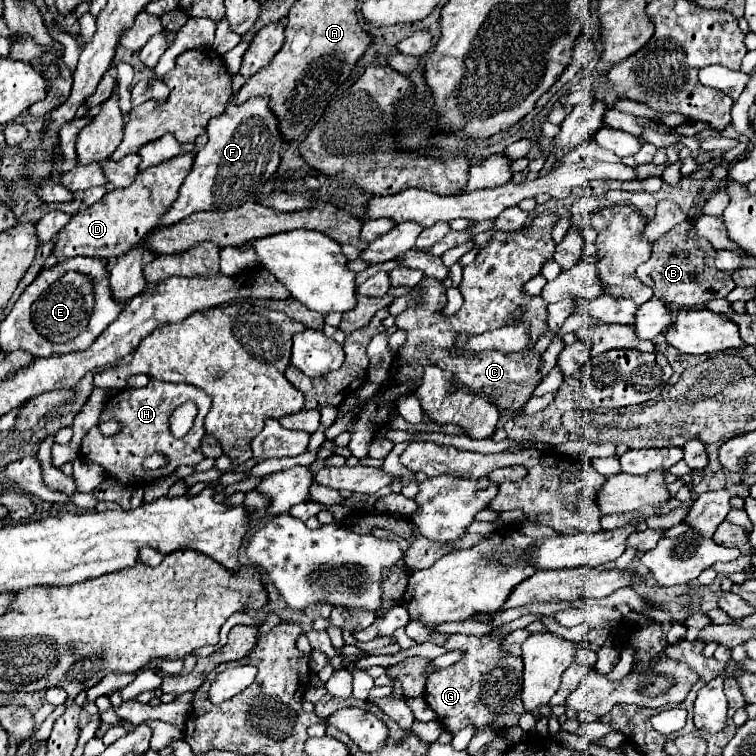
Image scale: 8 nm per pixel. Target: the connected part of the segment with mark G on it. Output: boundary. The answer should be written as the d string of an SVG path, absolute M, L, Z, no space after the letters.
M452 634L446 642L446 650L460 650L462 658L438 672L432 672L428 676L426 682L426 702L430 704L430 708L438 714L438 720L450 730L450 732L458 732L460 728L474 724L478 730L484 726L494 724L496 728L510 728L518 724L518 716L524 712L522 708L522 700L520 700L520 692L522 692L522 660L518 656L508 656L508 652L502 650L502 642L504 642L506 634L502 636L464 636L464 634Z

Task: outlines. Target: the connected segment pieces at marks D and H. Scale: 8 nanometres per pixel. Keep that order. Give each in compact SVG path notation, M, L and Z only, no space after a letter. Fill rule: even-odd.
M182 154L174 160L168 160L166 164L146 168L138 172L132 186L108 192L98 204L82 206L78 214L74 214L72 220L56 236L56 244L52 250L56 260L62 262L72 256L112 258L126 252L126 248L138 244L138 240L142 240L144 234L158 224L160 216L178 198L178 188L192 168L192 158L192 154Z
M150 380L148 386L144 388L126 388L122 392L116 392L110 396L106 408L100 414L100 422L106 422L110 418L116 418L118 422L122 422L122 430L116 436L102 436L100 428L94 426L82 440L82 458L100 464L112 478L116 478L122 484L128 486L142 486L150 480L156 478L164 478L172 472L176 472L178 466L196 466L200 460L204 460L204 454L200 450L200 440L206 434L204 432L204 416L210 410L210 398L188 384L172 384L172 382L158 382L158 380ZM184 402L196 402L198 404L198 416L194 420L192 430L184 436L184 438L174 438L170 428L168 428L168 418L170 414ZM154 452L162 452L168 458L168 466L160 468L160 470L144 470L142 462L146 456L154 454Z

